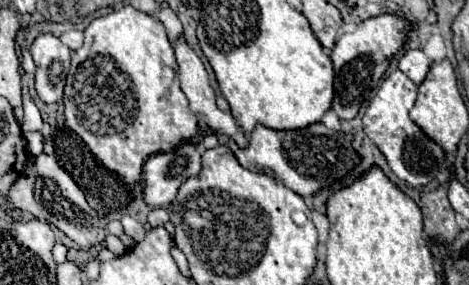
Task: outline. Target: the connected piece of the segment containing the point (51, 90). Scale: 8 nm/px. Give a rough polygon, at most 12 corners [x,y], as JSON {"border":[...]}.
{"border":[[43,33],[29,53],[35,93],[47,105],[63,99],[71,51]]}

